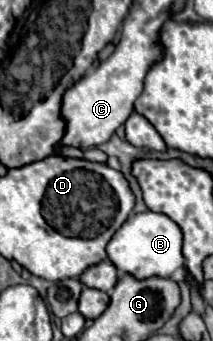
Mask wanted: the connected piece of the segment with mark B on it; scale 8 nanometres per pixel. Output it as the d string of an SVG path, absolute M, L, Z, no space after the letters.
M142 212L128 216L120 230L112 236L106 246L108 260L122 272L134 276L136 280L146 280L152 276L170 278L178 268L184 266L182 258L182 232L176 222L156 212Z

